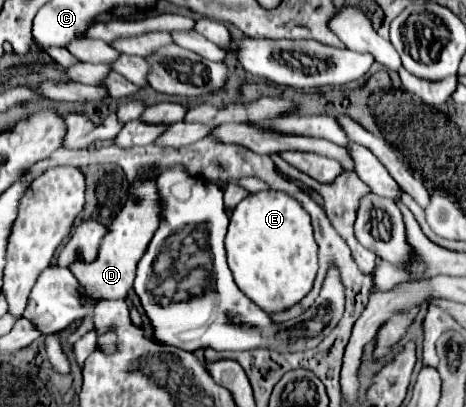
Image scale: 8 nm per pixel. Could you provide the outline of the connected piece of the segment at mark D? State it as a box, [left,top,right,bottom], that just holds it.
[69,177,161,299]

